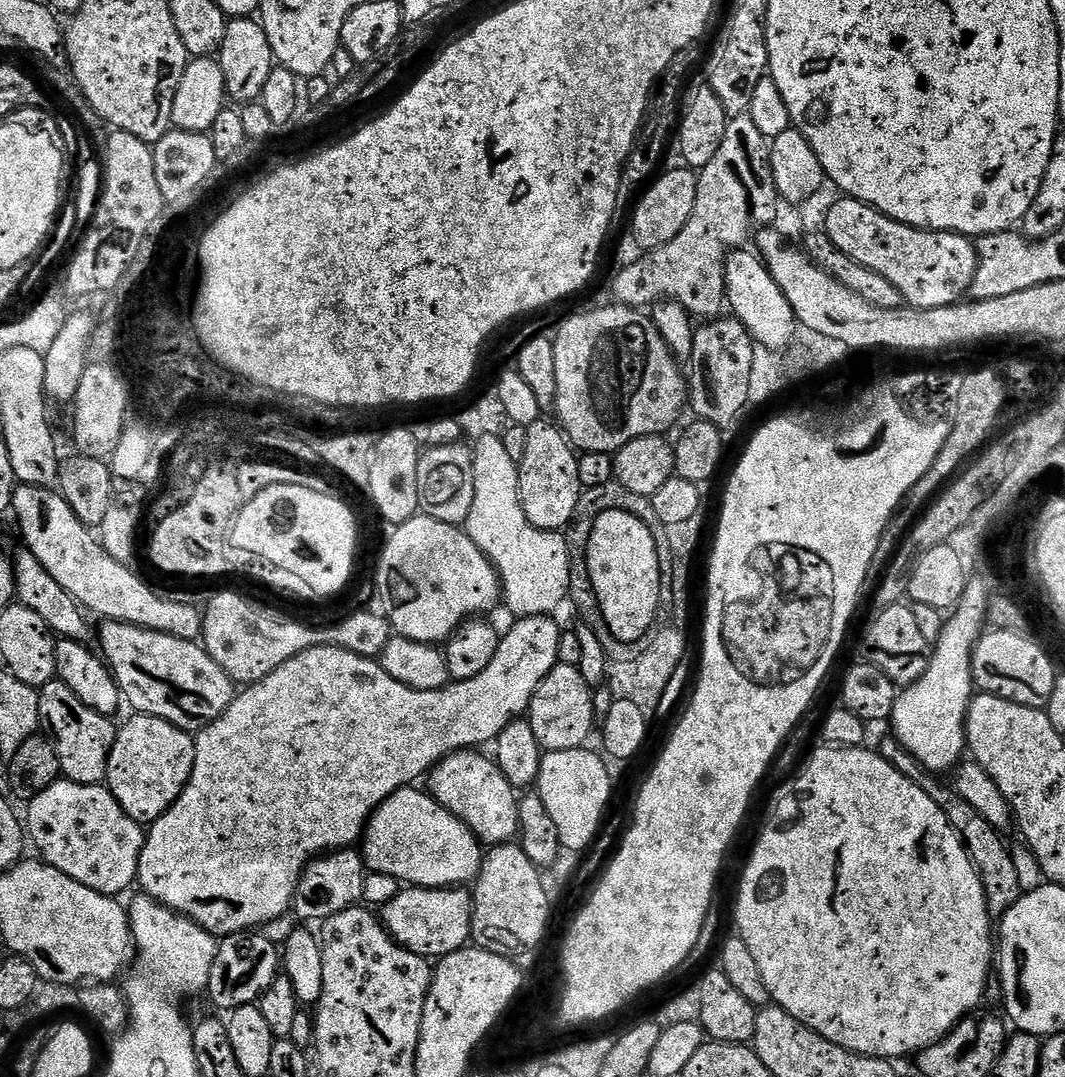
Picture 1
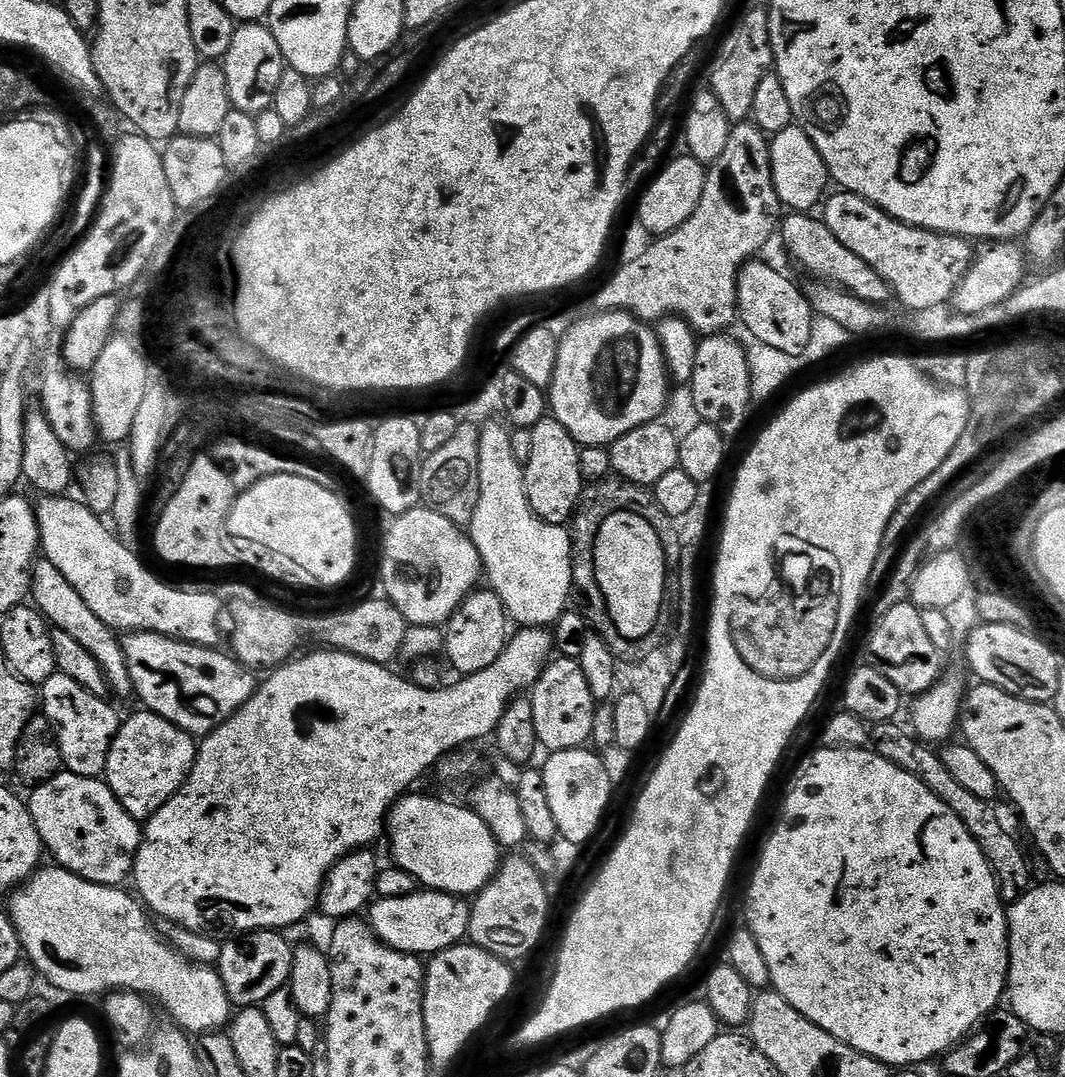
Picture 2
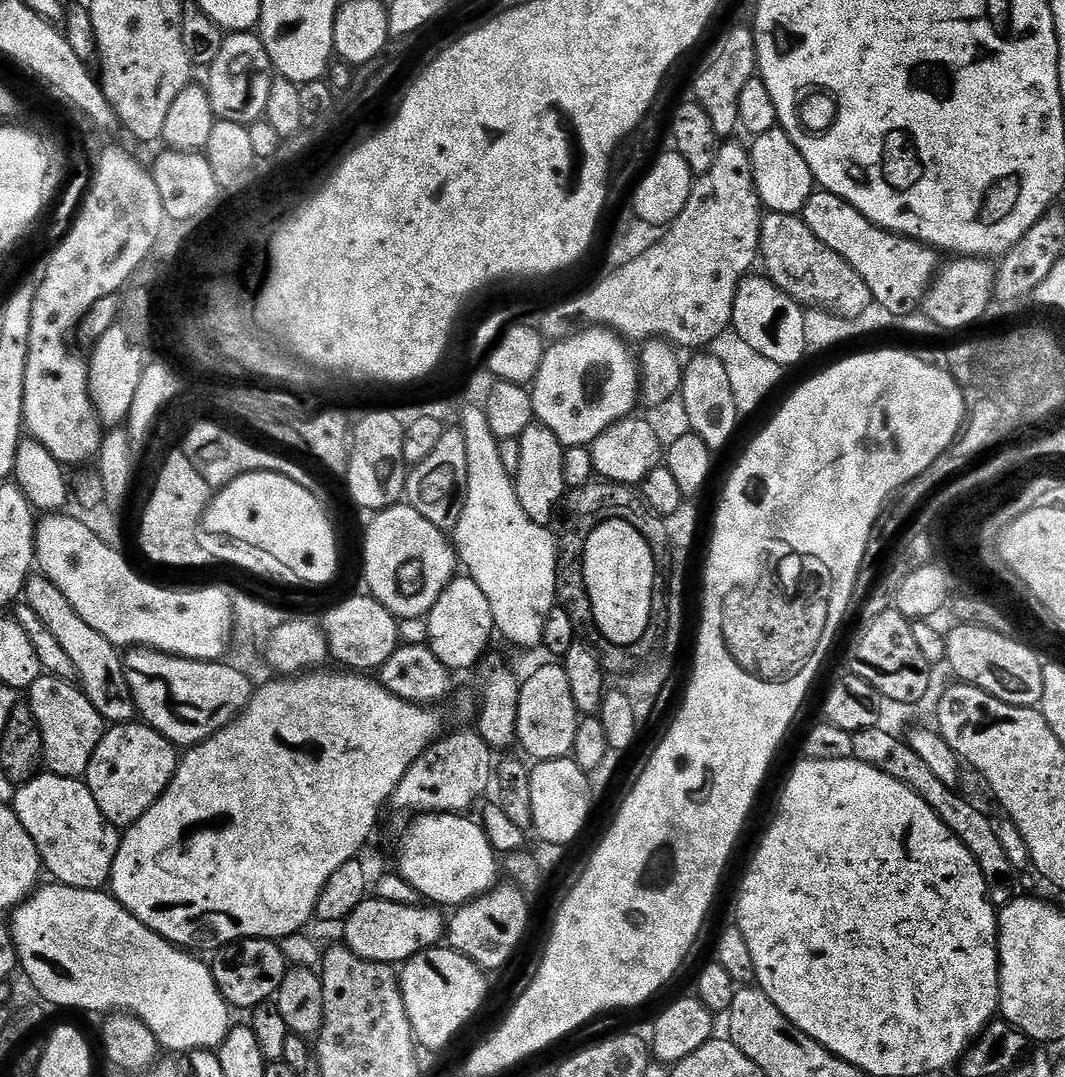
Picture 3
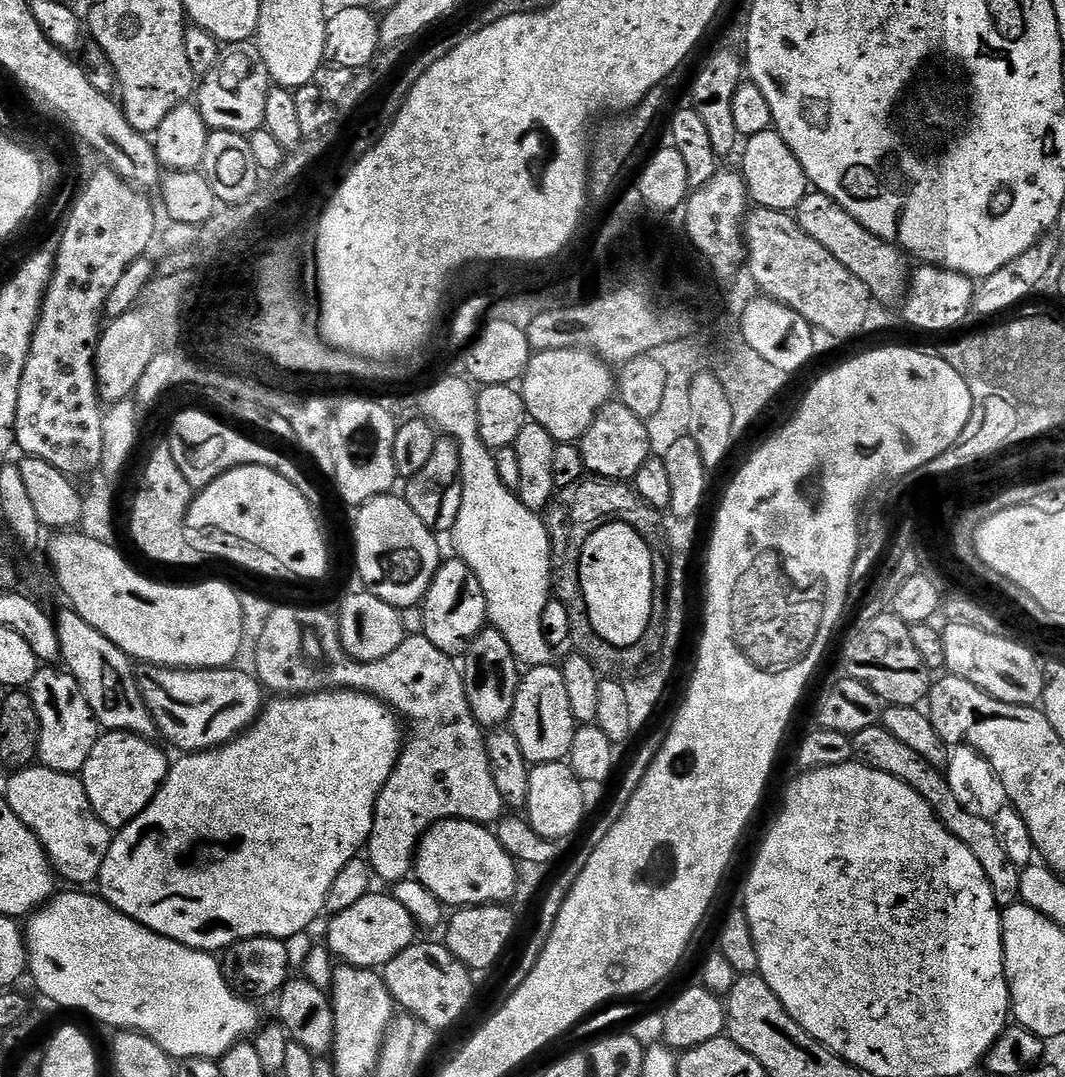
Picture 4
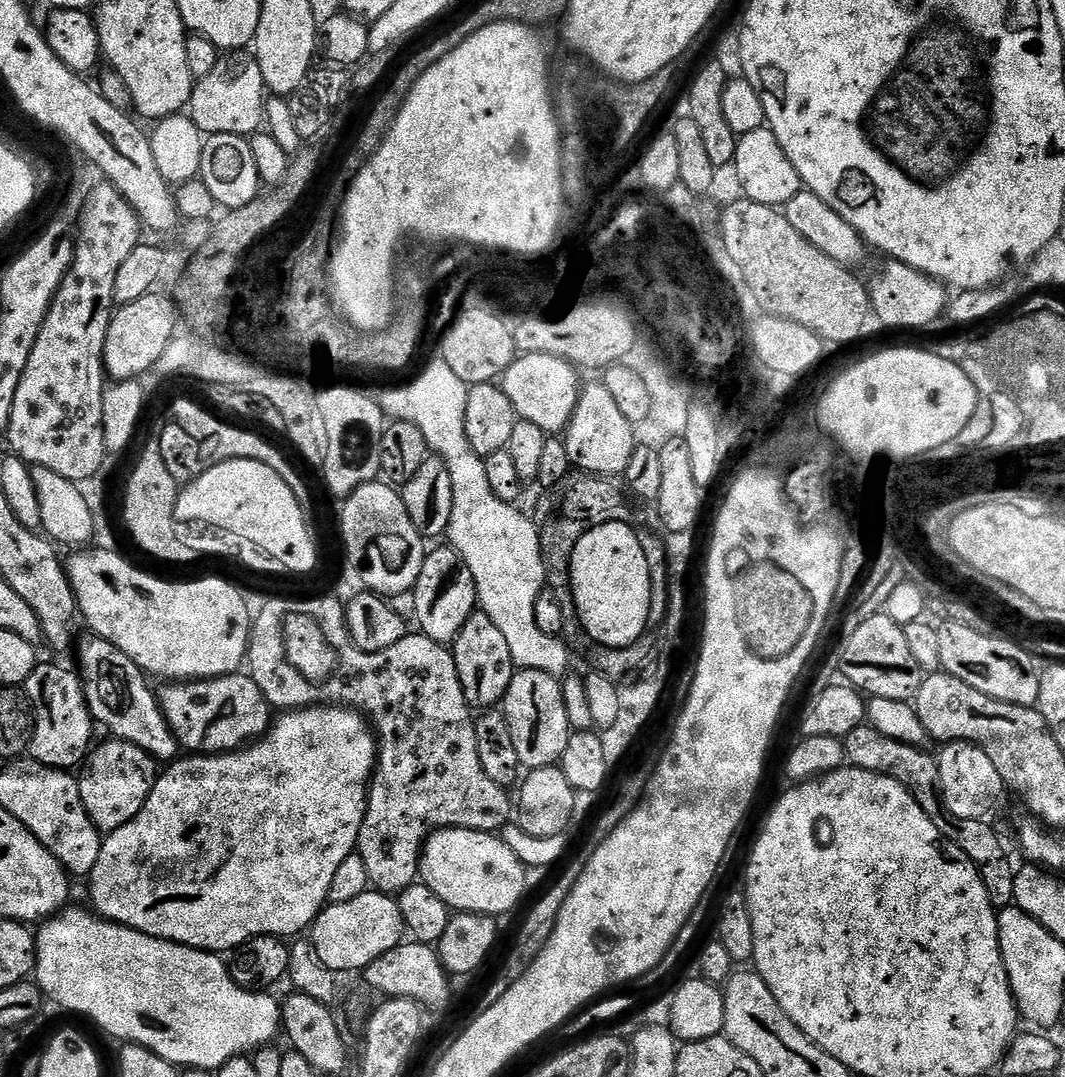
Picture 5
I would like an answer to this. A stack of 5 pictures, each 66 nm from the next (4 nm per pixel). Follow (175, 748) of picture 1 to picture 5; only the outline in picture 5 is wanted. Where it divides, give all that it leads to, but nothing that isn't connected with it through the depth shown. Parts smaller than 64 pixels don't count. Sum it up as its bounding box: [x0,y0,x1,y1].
[78,738,158,834]

